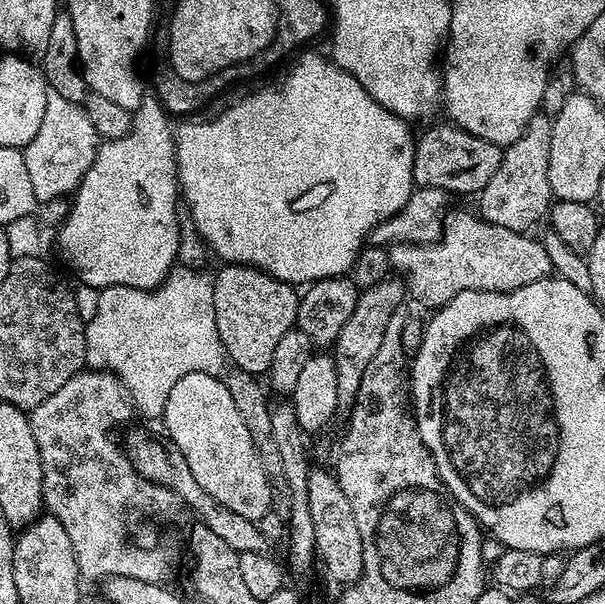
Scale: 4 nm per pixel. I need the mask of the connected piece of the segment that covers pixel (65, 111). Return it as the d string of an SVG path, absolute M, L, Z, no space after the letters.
M46 93L46 113L42 113L42 125L38 133L23 148L27 172L37 200L59 199L75 192L80 186L86 169L96 156L98 136L90 117L79 103L66 101L59 93Z

